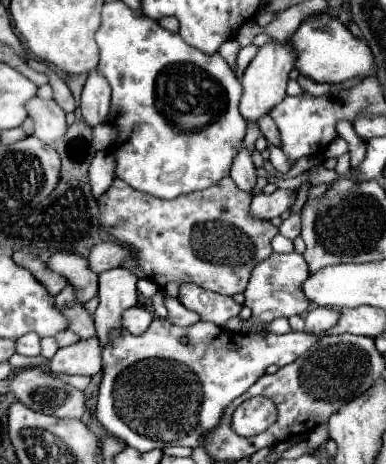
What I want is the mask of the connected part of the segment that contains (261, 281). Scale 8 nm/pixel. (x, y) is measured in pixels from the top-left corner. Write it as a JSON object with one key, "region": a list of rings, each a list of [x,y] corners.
{"region":[[[289,252],[289,254],[271,254],[267,260],[263,260],[261,264],[257,264],[257,268],[253,268],[251,272],[251,280],[247,284],[245,294],[245,306],[251,308],[251,318],[243,320],[241,324],[241,332],[246,333],[250,330],[265,330],[265,326],[269,322],[273,322],[279,316],[295,316],[295,314],[303,314],[309,308],[309,302],[305,300],[305,296],[301,296],[301,282],[309,276],[309,268],[305,264],[305,258],[297,252]]]}

